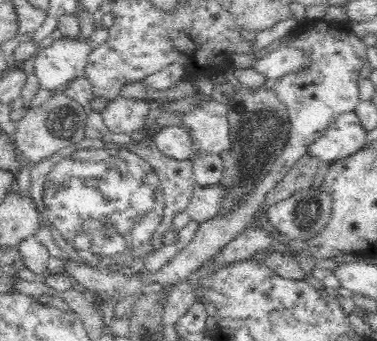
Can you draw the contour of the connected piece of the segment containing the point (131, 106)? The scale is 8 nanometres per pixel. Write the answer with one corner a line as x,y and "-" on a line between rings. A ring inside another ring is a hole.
123,98
113,99
100,111
105,126
115,134
130,135
143,131
151,105
143,100

